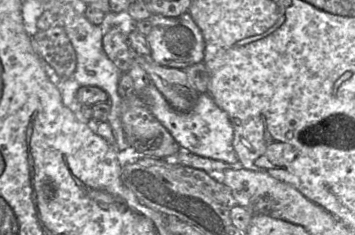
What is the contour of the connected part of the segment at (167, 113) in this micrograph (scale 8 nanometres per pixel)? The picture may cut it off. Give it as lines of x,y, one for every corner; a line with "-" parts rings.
152,82
139,94
152,115
179,144
181,151
188,151
205,158
230,164
239,163
233,146
234,131
231,121
228,115
217,106
209,93
199,94
193,109
185,113
175,111

